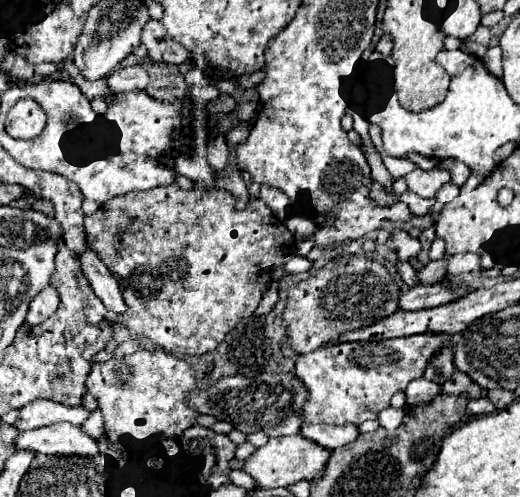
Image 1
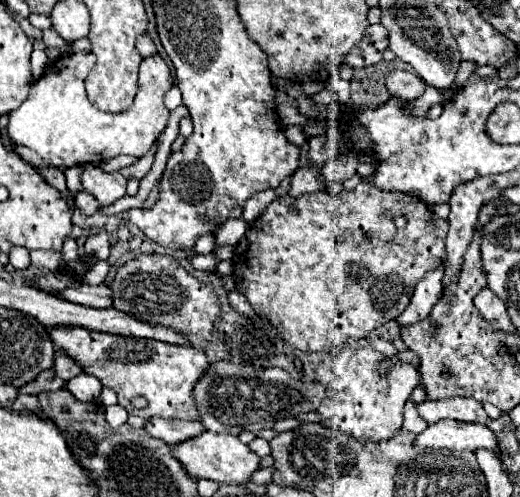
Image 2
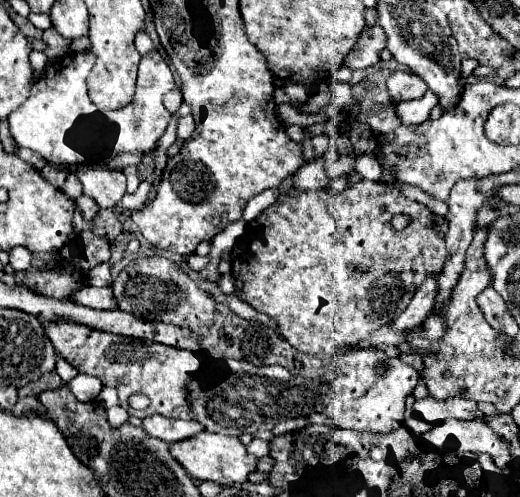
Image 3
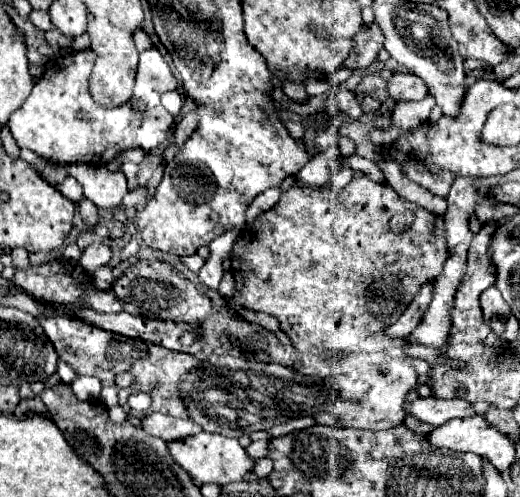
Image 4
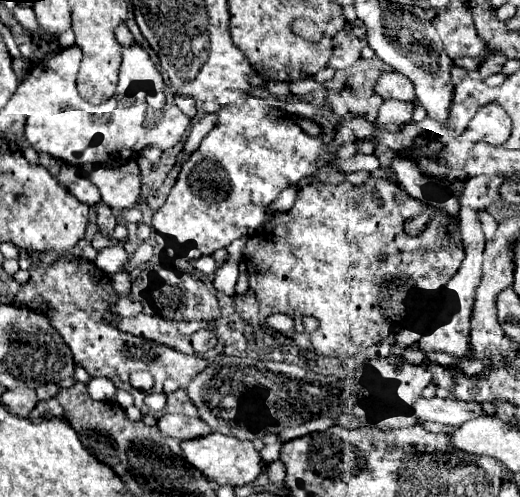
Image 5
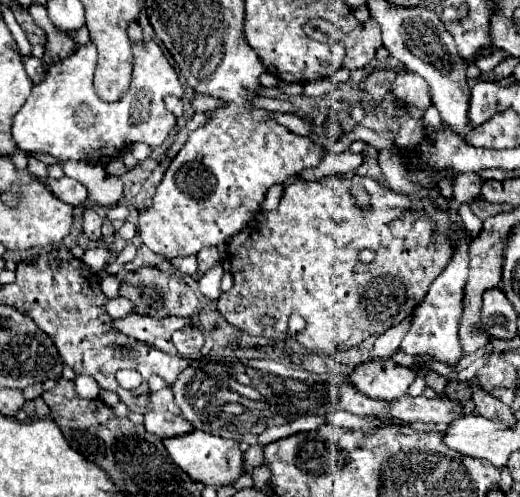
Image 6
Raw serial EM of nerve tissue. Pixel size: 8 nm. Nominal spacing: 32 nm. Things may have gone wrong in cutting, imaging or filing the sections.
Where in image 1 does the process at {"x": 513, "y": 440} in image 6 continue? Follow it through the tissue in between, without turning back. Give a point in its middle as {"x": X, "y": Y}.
{"x": 64, "y": 439}

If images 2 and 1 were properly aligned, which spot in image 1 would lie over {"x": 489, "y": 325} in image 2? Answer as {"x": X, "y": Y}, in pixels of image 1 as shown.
{"x": 43, "y": 321}

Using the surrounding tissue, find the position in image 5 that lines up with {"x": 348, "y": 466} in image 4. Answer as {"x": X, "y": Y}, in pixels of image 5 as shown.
{"x": 363, "y": 467}

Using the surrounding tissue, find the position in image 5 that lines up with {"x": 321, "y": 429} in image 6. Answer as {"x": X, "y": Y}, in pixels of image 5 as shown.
{"x": 336, "y": 430}

